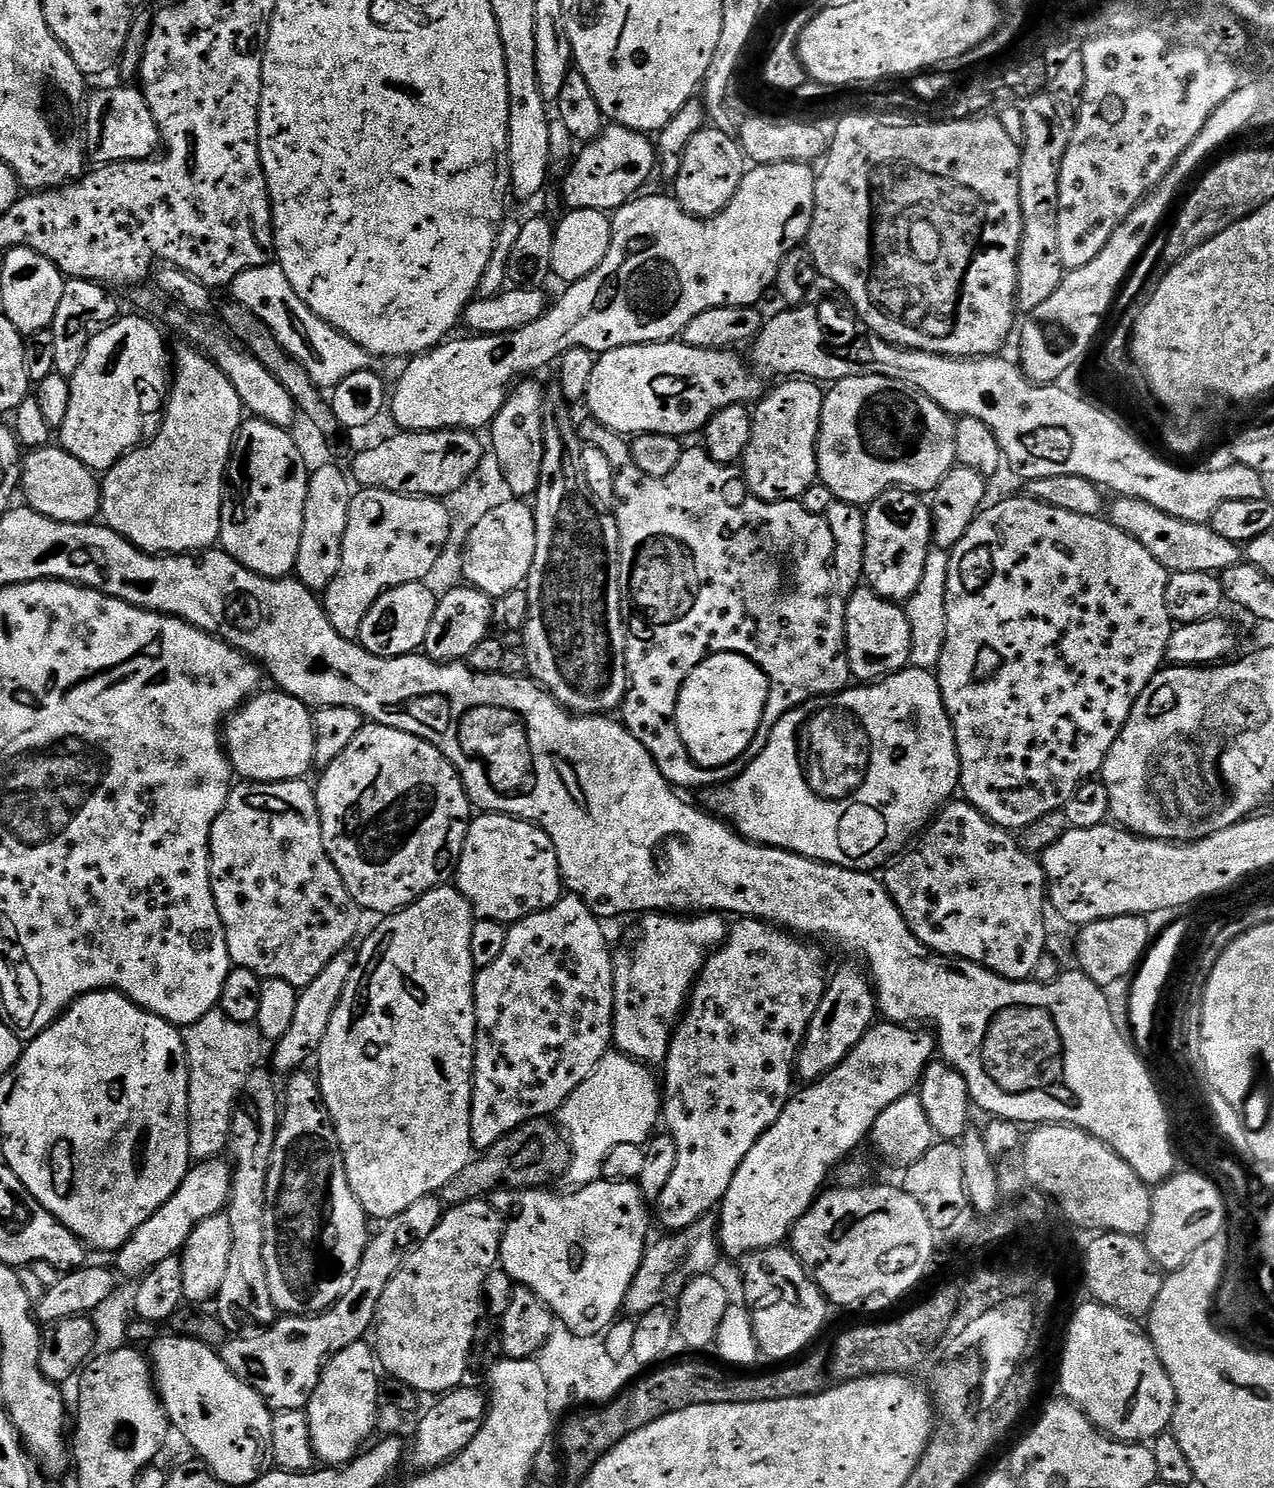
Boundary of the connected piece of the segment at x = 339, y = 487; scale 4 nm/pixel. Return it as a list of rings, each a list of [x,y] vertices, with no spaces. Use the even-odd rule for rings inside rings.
[[[331,462],[308,478],[306,514],[302,518],[302,542],[298,546],[294,576],[317,594],[323,593],[330,582],[334,582],[338,566],[342,566],[342,538],[346,538],[354,484],[349,473],[339,467],[339,463]]]

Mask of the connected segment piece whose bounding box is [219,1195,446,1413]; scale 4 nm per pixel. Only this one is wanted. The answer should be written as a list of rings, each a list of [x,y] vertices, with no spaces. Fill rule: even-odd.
[[[439,1195],[427,1196],[410,1210],[398,1214],[394,1218],[383,1221],[380,1233],[373,1235],[368,1241],[366,1250],[362,1254],[362,1262],[358,1266],[356,1276],[352,1284],[344,1291],[344,1297],[337,1304],[327,1308],[325,1312],[318,1312],[314,1316],[289,1316],[281,1315],[275,1324],[269,1324],[263,1329],[261,1336],[244,1336],[241,1340],[229,1339],[219,1349],[220,1358],[226,1362],[226,1366],[244,1384],[249,1384],[267,1402],[269,1408],[277,1413],[286,1411],[298,1411],[307,1409],[310,1398],[318,1386],[320,1376],[324,1373],[324,1367],[346,1346],[354,1342],[364,1340],[373,1331],[376,1323],[376,1311],[382,1302],[382,1294],[386,1294],[386,1286],[398,1274],[398,1270],[404,1264],[404,1259],[409,1256],[423,1240],[434,1234],[434,1226],[444,1217],[446,1208]]]

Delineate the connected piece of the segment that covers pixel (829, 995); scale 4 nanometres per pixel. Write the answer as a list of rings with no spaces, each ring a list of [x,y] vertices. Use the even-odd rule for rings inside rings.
[[[848,964],[836,973],[831,973],[827,981],[822,1002],[818,1002],[818,1010],[814,1010],[814,1018],[810,1018],[808,1032],[804,1035],[804,1044],[796,1057],[795,1075],[804,1082],[821,1080],[830,1070],[834,1070],[862,1042],[864,1035],[872,1029],[878,1020],[876,990],[869,973],[863,967],[855,968]]]

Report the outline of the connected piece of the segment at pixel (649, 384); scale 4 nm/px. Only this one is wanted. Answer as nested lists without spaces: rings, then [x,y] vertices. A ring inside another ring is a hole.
[[[683,342],[627,344],[614,352],[605,352],[599,357],[598,367],[592,375],[591,419],[628,438],[635,438],[641,432],[666,434],[677,438],[684,438],[687,432],[703,433],[704,426],[714,414],[718,414],[718,410],[735,404],[748,406],[761,399],[759,378],[752,376],[751,367],[744,368],[743,362],[736,360],[736,354],[732,350],[702,352]]]

